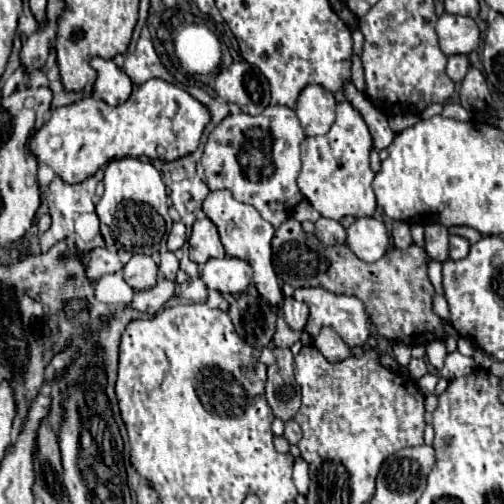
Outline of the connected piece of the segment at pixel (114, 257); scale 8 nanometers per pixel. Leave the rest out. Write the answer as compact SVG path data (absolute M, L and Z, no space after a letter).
M92 248L88 252L82 252L80 262L84 266L86 278L92 282L100 280L104 274L114 274L114 272L122 270L122 262L120 262L118 254L106 250L106 248Z

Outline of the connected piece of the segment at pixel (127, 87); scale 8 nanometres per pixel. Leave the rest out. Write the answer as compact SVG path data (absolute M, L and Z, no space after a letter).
M92 58L90 66L98 72L94 92L108 102L110 106L116 106L120 102L126 102L130 92L132 92L132 82L130 78L114 64L114 60L104 60L104 58Z

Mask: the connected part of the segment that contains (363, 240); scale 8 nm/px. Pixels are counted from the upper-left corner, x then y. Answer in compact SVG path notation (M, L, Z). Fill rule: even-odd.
M356 218L356 222L348 228L346 244L360 260L376 262L386 254L390 238L384 222L376 218Z

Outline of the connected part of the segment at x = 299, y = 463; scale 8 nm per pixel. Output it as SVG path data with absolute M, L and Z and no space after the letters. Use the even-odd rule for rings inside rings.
M296 458L294 462L294 484L296 488L308 488L308 464L304 462L304 458Z

